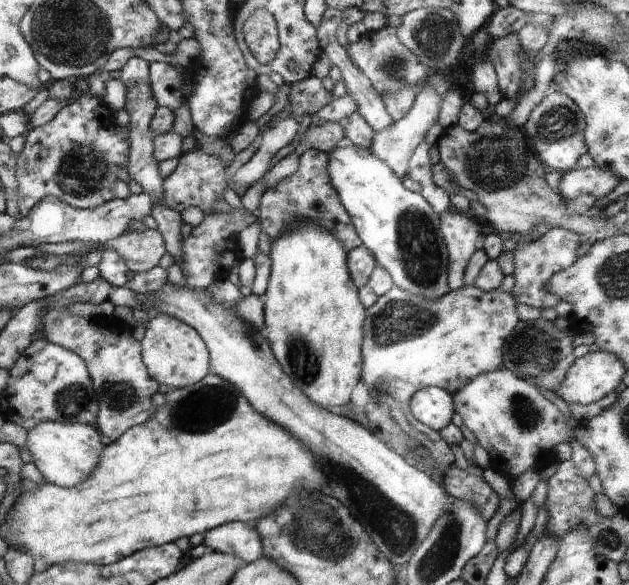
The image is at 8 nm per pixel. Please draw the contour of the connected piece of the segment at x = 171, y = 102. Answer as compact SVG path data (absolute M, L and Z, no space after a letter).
M152 62L150 64L150 84L154 98L158 106L170 108L175 112L185 99L182 94L184 78L181 77L181 70L165 62Z

